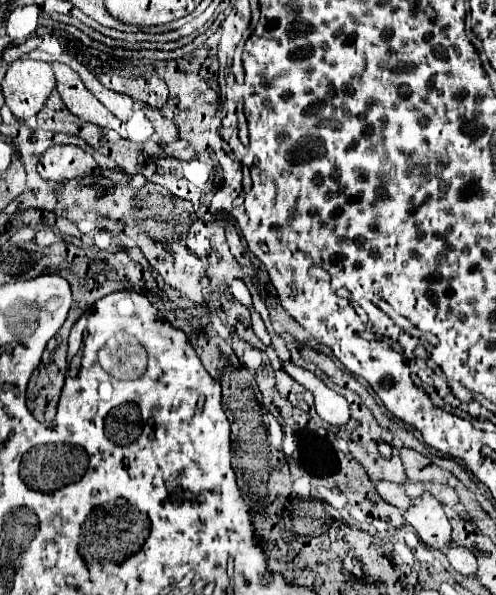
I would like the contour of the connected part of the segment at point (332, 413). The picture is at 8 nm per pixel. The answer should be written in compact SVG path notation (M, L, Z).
M282 362L286 374L296 380L298 384L302 384L304 388L308 388L312 394L314 394L314 406L316 406L316 414L332 424L332 426L342 426L348 422L350 418L350 408L348 408L348 402L344 396L336 394L334 390L330 390L314 372L302 368L302 366L296 366L292 362Z

